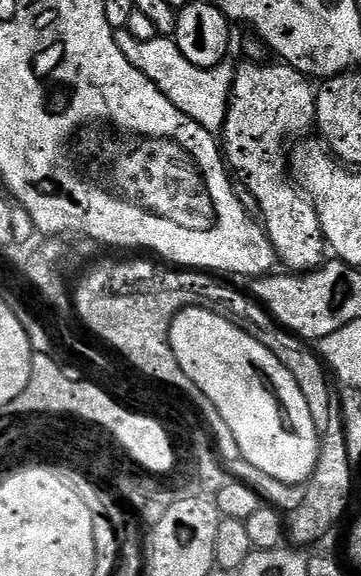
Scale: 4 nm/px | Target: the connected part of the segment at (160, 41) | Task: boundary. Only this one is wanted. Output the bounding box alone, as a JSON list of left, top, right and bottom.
[114,29,235,135]

